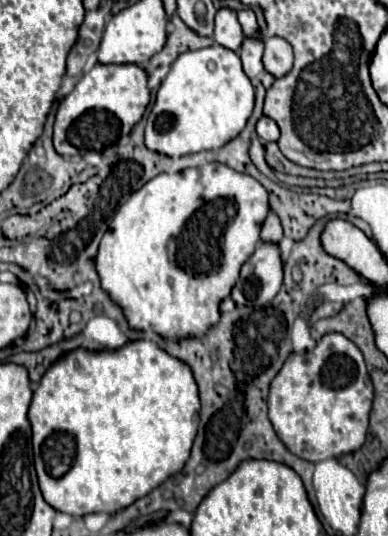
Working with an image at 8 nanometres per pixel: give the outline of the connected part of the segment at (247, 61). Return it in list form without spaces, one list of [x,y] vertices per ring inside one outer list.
[[[244,39],[244,43],[242,43],[240,59],[242,59],[242,65],[244,65],[244,73],[250,79],[258,77],[264,71],[264,65],[262,65],[262,49],[264,49],[262,41]]]

